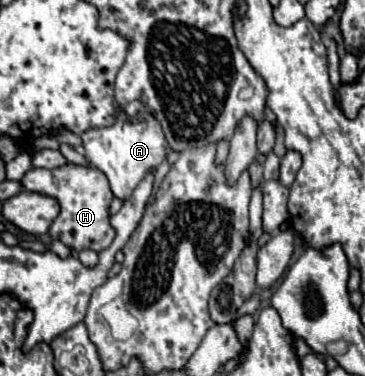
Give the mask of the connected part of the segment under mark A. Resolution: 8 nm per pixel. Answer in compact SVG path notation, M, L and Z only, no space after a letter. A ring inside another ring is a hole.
M121 112L117 122L111 128L91 128L81 134L81 140L85 146L85 158L89 160L89 164L99 168L107 176L113 196L121 200L129 200L135 186L147 174L155 172L167 154L163 132L159 130L159 122L155 122L151 114L147 114L145 120L141 118L129 120L125 112Z

